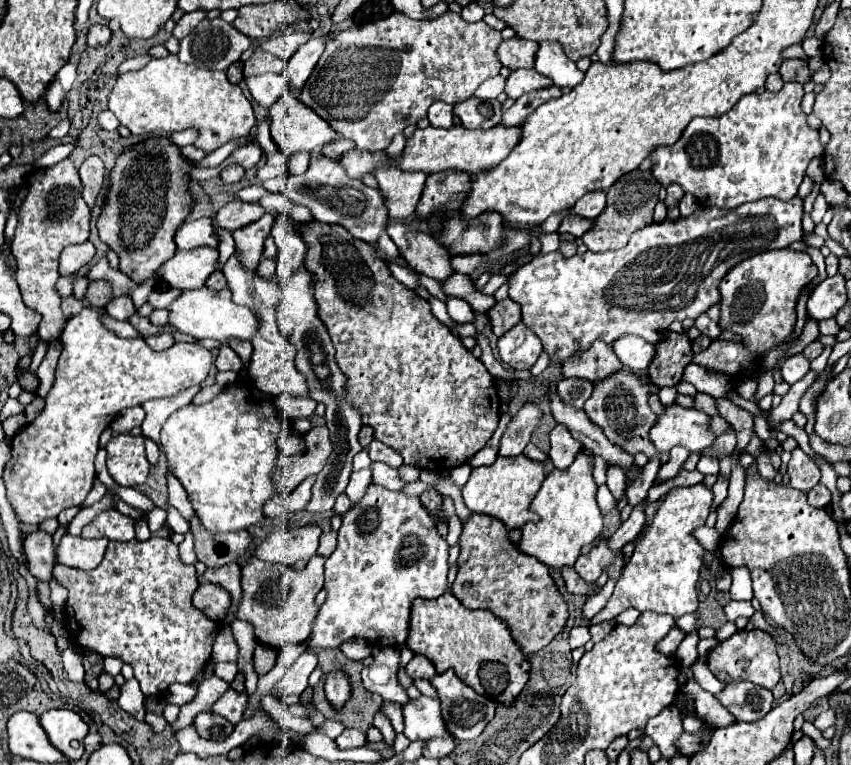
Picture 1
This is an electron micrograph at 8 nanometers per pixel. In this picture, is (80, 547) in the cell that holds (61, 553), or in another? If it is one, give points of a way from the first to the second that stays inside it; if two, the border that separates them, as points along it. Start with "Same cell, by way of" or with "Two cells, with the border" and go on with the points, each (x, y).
Same cell, by way of (70, 551)

